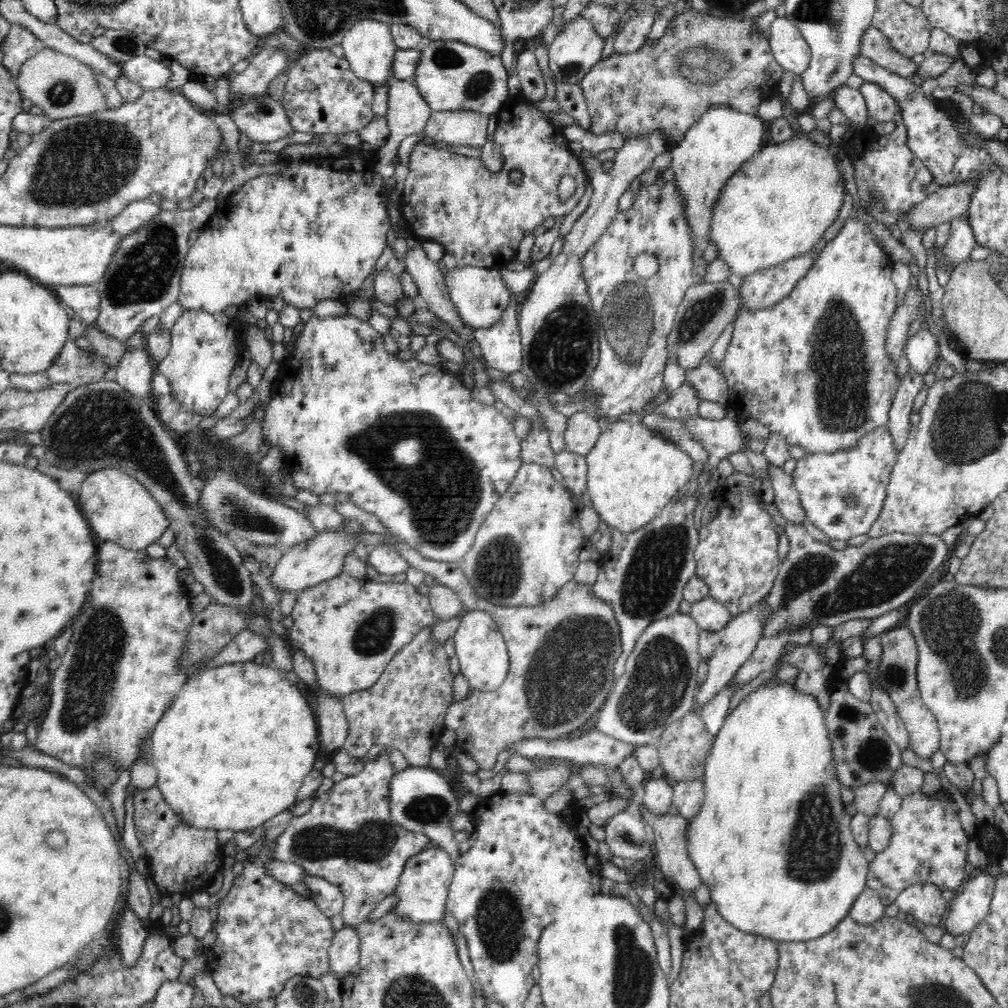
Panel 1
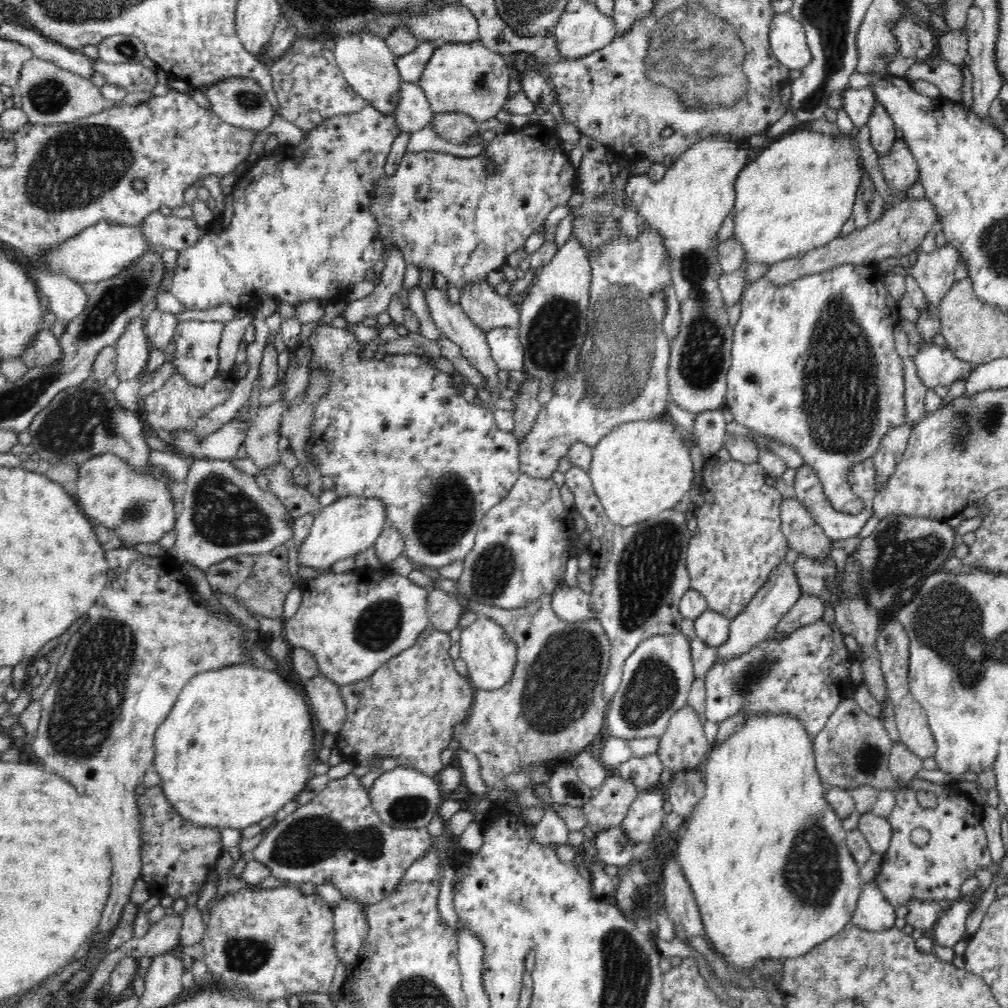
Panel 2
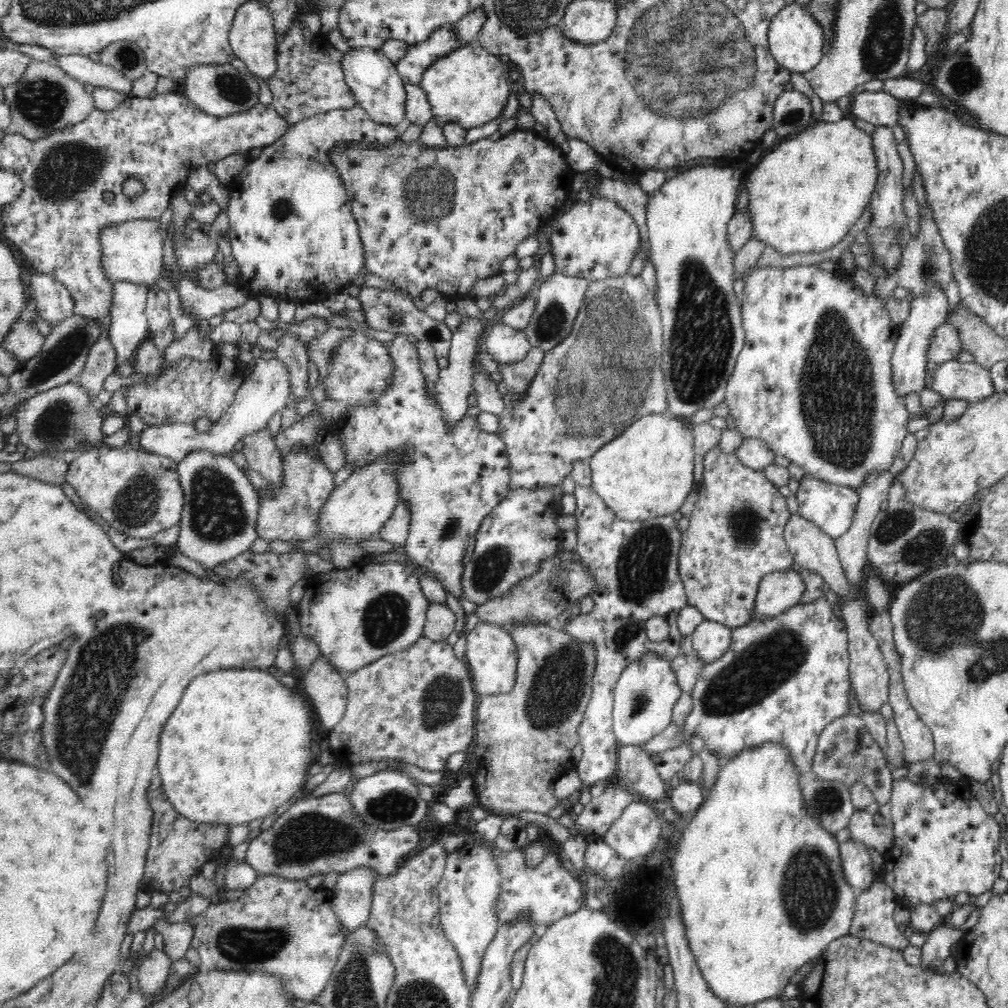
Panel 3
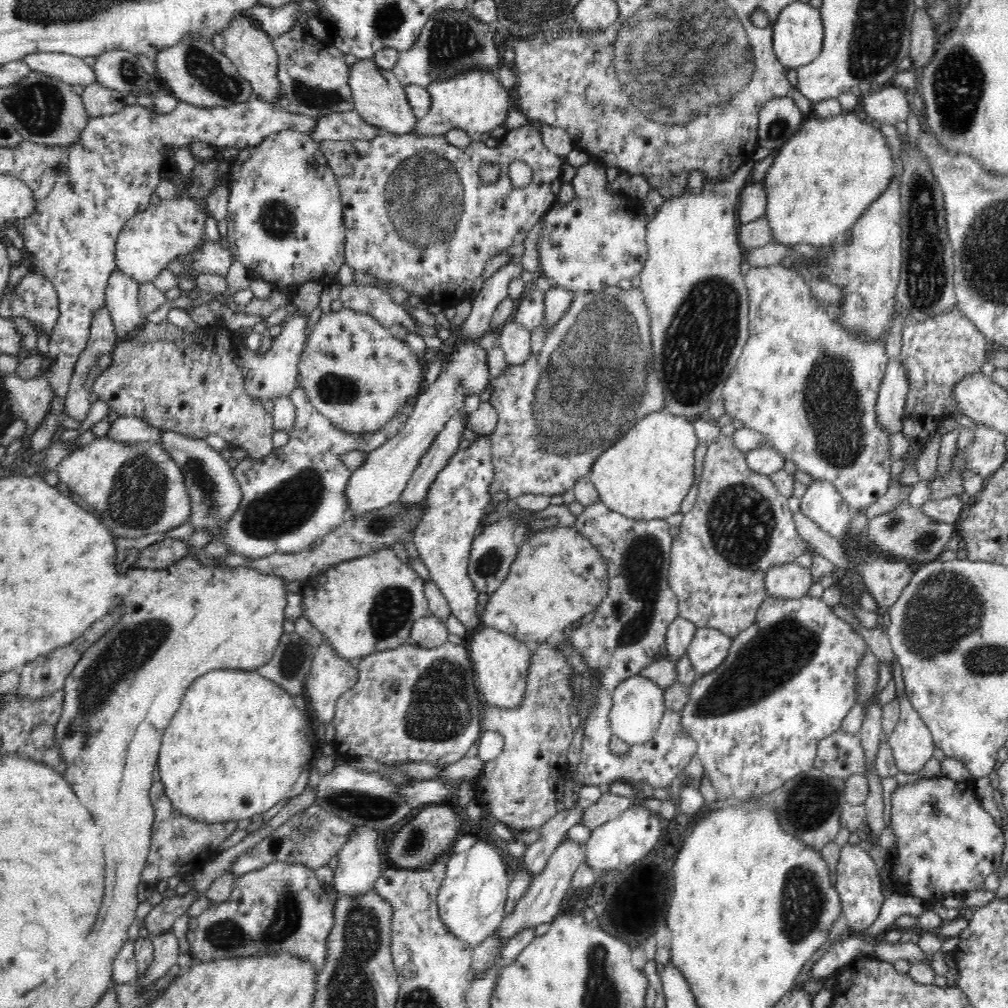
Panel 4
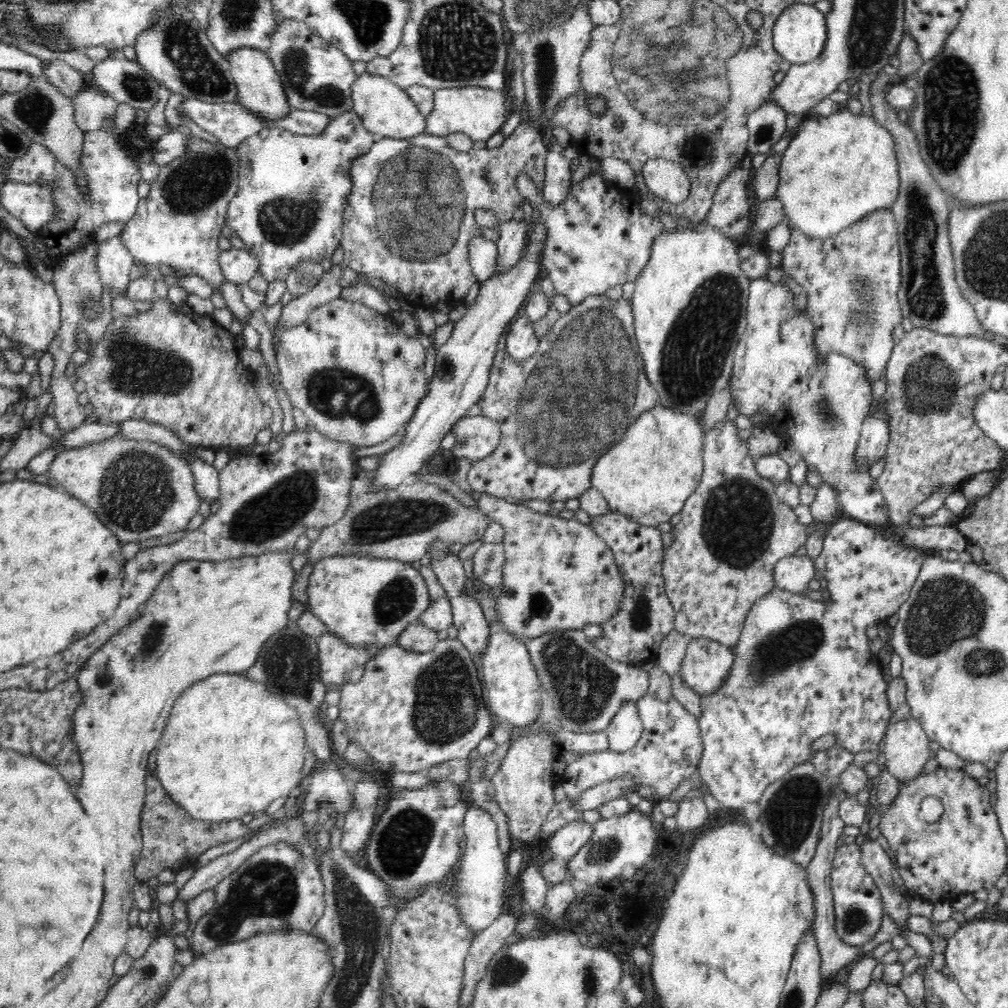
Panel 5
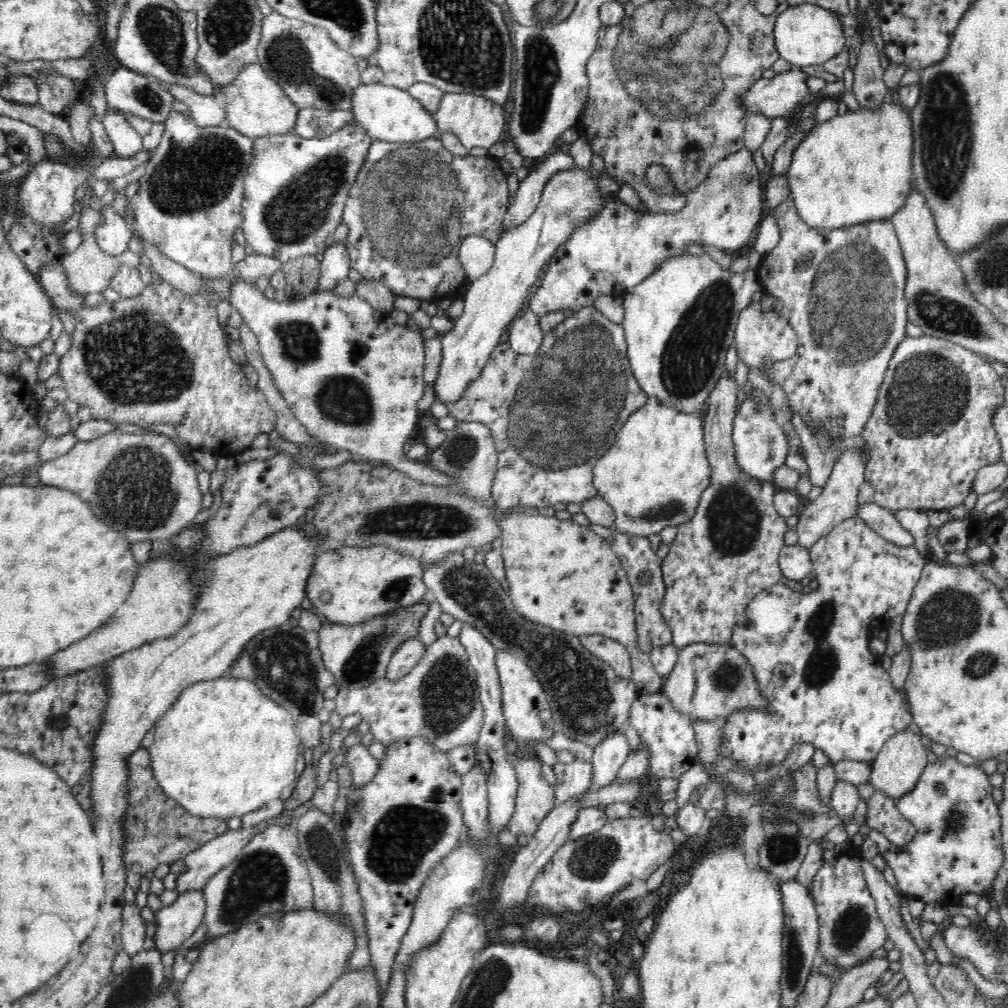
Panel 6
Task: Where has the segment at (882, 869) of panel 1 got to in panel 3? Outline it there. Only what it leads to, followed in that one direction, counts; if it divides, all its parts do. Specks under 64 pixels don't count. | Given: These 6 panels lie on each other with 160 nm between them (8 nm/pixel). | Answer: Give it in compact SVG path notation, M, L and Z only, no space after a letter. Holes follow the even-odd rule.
M907 779L896 780L893 782L889 802L896 848L902 852L896 862L898 868L918 868L918 900L922 900L925 905L932 905L936 904L936 900L953 900L958 892L967 892L973 898L992 889L996 878L1000 877L1003 861L998 853L1001 837L999 817L992 817L980 807L965 780L952 782L941 779L932 786L919 786Z

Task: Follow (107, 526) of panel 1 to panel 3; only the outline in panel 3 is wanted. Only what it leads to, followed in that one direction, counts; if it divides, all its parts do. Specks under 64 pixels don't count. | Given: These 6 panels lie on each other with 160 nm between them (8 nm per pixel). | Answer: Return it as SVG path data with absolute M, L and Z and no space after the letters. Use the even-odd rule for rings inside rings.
M128 443L120 448L102 447L81 451L77 454L66 472L66 481L71 484L78 497L94 512L98 513L111 527L127 537L153 539L159 532L179 525L181 520L184 493L177 471L178 462L163 458L159 454L135 449Z

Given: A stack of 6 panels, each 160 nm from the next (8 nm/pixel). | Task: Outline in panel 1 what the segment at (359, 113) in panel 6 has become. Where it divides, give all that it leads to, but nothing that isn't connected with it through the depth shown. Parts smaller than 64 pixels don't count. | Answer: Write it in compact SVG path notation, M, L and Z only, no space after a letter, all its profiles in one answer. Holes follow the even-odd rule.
M370 18L358 20L344 34L341 46L344 49L345 60L350 64L350 69L361 80L370 82L374 88L386 86L392 80L392 62L394 62L398 48L393 40L389 24Z

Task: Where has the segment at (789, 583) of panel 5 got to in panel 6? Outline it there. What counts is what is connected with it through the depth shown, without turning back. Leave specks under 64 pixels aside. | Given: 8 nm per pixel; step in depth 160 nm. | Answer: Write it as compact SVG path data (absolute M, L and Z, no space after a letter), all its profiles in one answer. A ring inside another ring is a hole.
M800 544L784 546L779 554L781 575L788 581L800 582L813 573L809 550Z

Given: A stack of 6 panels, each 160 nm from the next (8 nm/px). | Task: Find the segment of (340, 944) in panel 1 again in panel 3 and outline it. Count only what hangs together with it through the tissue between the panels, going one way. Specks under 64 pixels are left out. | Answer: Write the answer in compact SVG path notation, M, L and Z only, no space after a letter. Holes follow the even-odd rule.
M352 868L344 874L338 876L335 884L335 895L333 896L332 903L333 909L336 913L337 919L341 922L346 930L356 930L360 926L366 926L372 904L374 883L378 878L377 874L371 868Z

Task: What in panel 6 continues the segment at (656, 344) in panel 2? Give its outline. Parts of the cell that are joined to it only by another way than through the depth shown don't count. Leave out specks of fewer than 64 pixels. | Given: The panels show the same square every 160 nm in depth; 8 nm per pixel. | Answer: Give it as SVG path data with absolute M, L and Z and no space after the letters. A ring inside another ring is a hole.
M594 306L584 307L579 311L575 311L575 314L564 320L564 322L560 323L556 326L556 328L550 328L548 330L547 335L544 340L541 342L541 348L537 350L536 353L530 354L518 354L511 349L510 343L498 343L498 346L495 346L494 350L492 350L492 354L490 354L490 358L488 358L488 362L484 364L482 370L479 371L478 378L474 378L472 382L468 382L466 386L466 390L462 392L462 398L458 400L458 402L448 402L446 407L448 408L448 414L451 414L454 418L457 418L457 422L478 422L486 425L486 428L490 429L490 436L494 439L494 444L496 445L496 454L498 457L497 471L491 484L491 504L496 506L496 508L514 508L514 507L526 507L530 508L530 512L535 509L536 511L539 508L548 508L553 507L558 503L570 504L570 503L578 503L582 504L582 502L589 501L592 497L597 497L599 492L593 483L593 468L596 462L598 462L599 458L602 458L603 454L606 454L607 450L610 450L611 446L614 446L615 435L618 434L619 428L622 426L624 422L626 422L627 418L630 418L630 414L634 414L634 411L638 410L638 408L642 408L644 404L646 404L646 400L648 400L649 396L642 390L642 387L638 385L638 381L636 381L636 377L630 376L631 370L626 370L626 362L627 357L625 356L625 351L627 350L626 337L624 337L624 329L621 324L614 323L606 318L600 311L598 311Z

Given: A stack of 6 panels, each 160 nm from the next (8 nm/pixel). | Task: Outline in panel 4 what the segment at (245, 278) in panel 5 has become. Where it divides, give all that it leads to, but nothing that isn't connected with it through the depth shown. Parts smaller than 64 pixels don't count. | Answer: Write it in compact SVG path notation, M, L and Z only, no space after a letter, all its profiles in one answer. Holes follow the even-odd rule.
M206 239L189 259L188 267L200 274L215 274L226 277L235 256L220 243Z

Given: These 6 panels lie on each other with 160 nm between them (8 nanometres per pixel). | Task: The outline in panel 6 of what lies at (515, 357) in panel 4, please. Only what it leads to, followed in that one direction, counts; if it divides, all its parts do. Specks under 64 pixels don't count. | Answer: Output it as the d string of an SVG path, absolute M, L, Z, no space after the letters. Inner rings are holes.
M528 309L514 318L508 326L511 349L518 354L534 354L541 348L545 334L539 325L539 316Z

